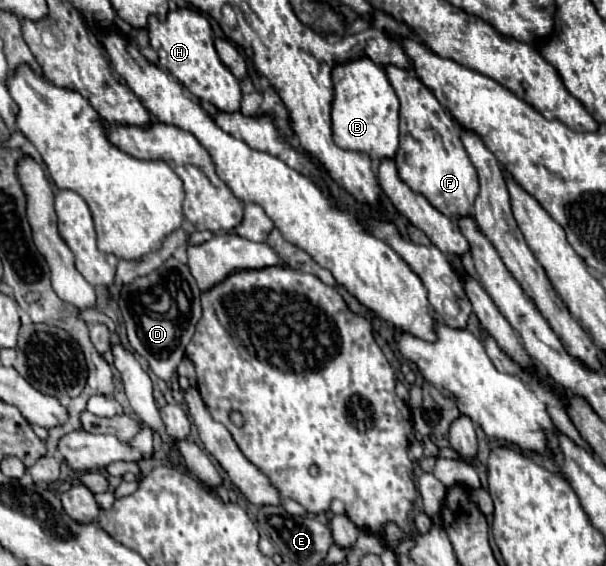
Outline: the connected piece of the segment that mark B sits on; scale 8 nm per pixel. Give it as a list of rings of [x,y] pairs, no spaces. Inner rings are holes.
[[[357,59],[333,69],[333,139],[341,149],[365,153],[373,159],[395,159],[399,151],[399,99],[385,71],[371,59]]]

